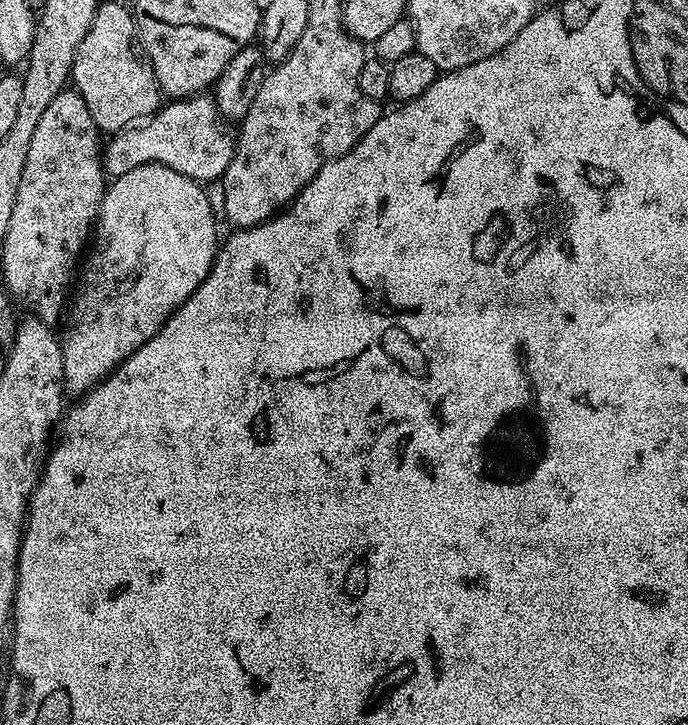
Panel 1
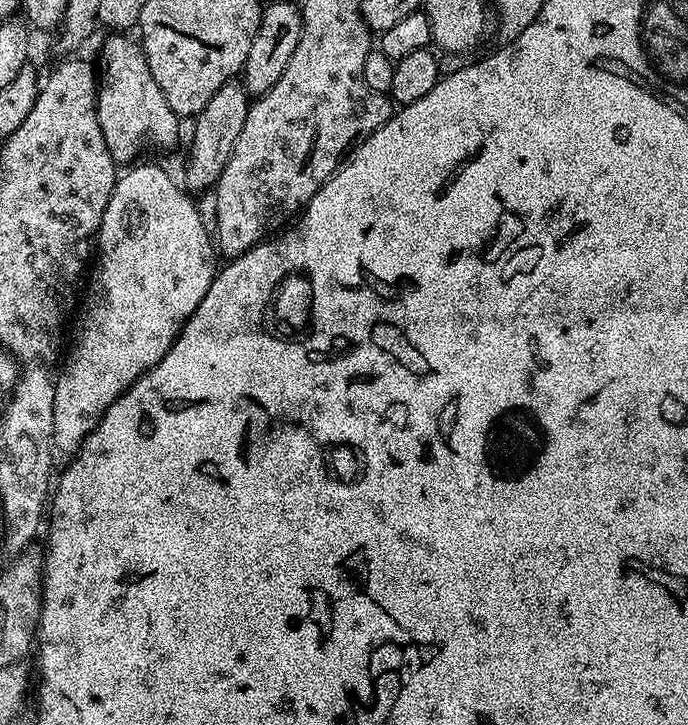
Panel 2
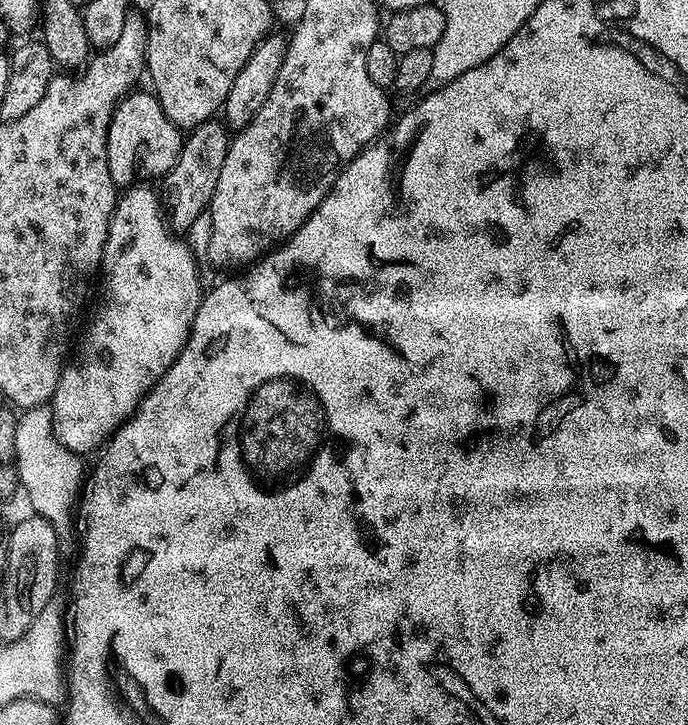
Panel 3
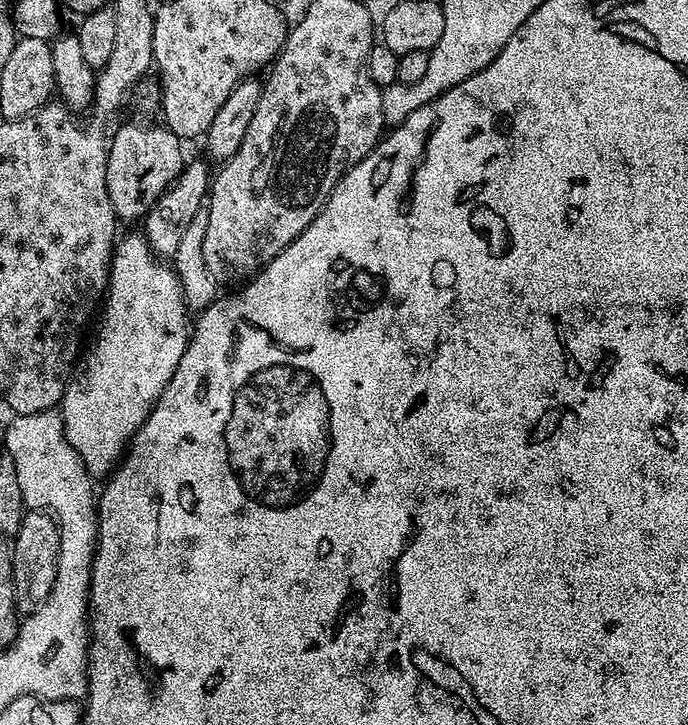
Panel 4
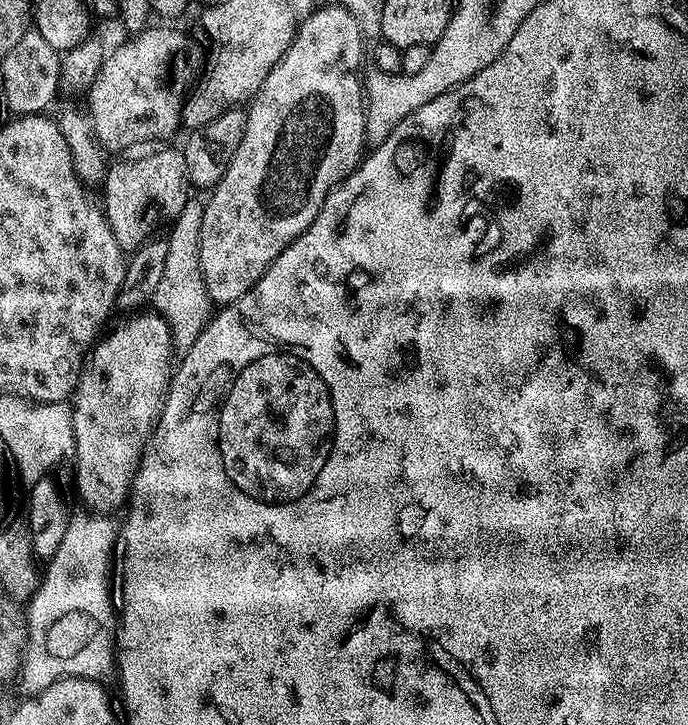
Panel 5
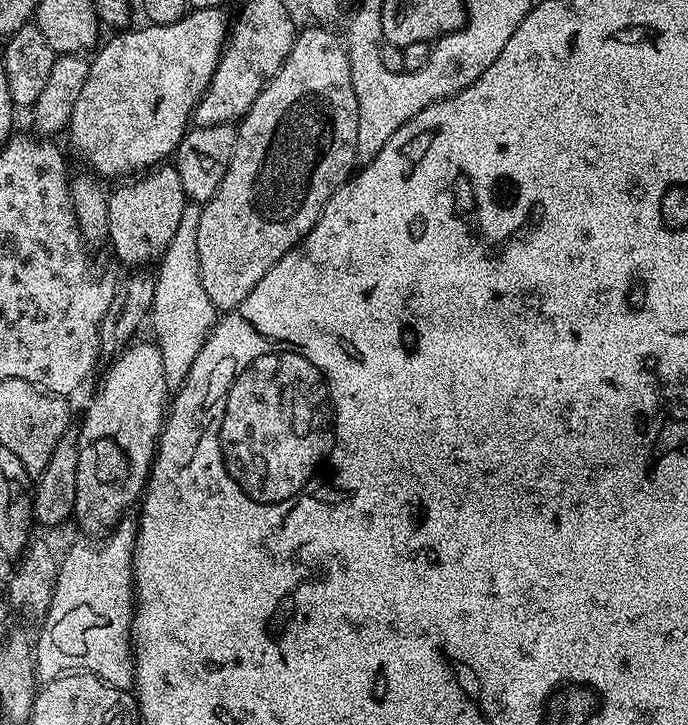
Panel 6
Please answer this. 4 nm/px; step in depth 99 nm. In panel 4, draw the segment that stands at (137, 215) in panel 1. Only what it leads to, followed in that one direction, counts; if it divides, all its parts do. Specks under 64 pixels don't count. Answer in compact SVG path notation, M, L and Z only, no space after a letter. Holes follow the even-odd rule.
M139 231L136 232L130 233L125 240L124 237L117 239L116 247L112 249L106 303L99 309L95 321L96 337L89 348L87 345L83 349L82 366L75 369L58 405L70 446L74 446L76 452L84 457L86 470L96 478L107 477L116 467L118 458L123 457L133 435L146 422L149 411L164 393L164 386L170 382L172 370L178 366L180 354L186 350L190 335L190 316L182 303L180 279L169 265L168 268L164 265L167 263L158 262L155 251L148 247L147 239L142 238Z

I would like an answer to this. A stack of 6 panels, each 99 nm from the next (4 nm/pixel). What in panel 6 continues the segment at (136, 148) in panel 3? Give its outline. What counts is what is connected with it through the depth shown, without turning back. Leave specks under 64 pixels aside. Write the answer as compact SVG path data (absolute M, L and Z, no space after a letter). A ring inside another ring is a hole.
M157 166L121 184L124 185L114 189L113 192L111 189L108 196L107 243L112 244L117 258L122 263L129 264L129 269L136 270L141 266L148 266L151 260L152 263L159 261L160 257L163 256L170 238L174 238L174 230L178 230L178 222L182 218L186 197L175 166Z

